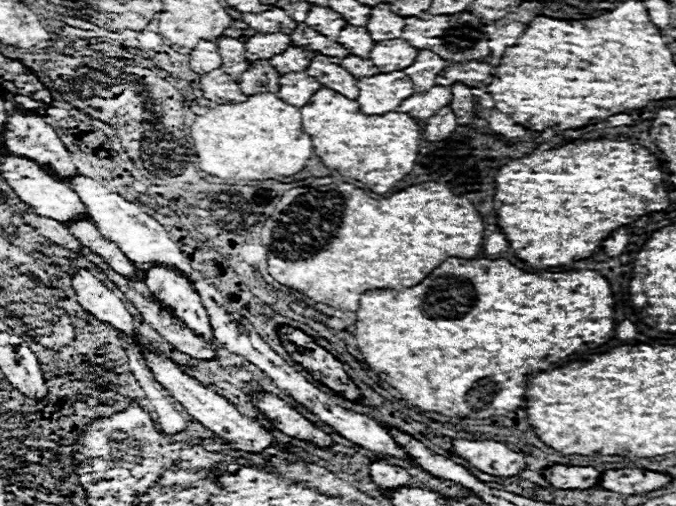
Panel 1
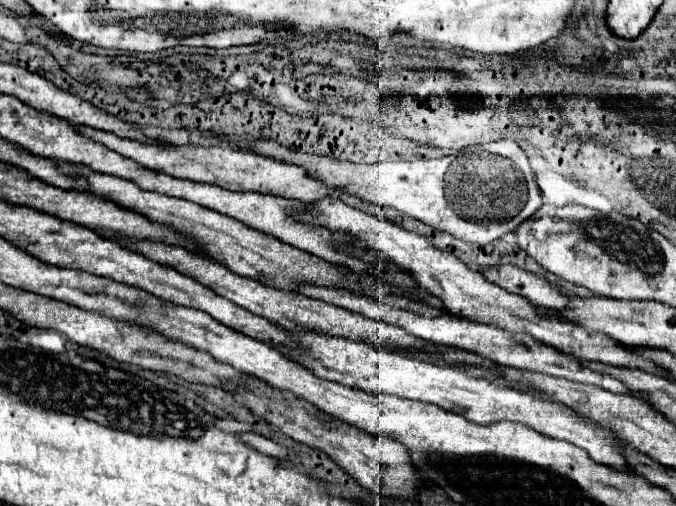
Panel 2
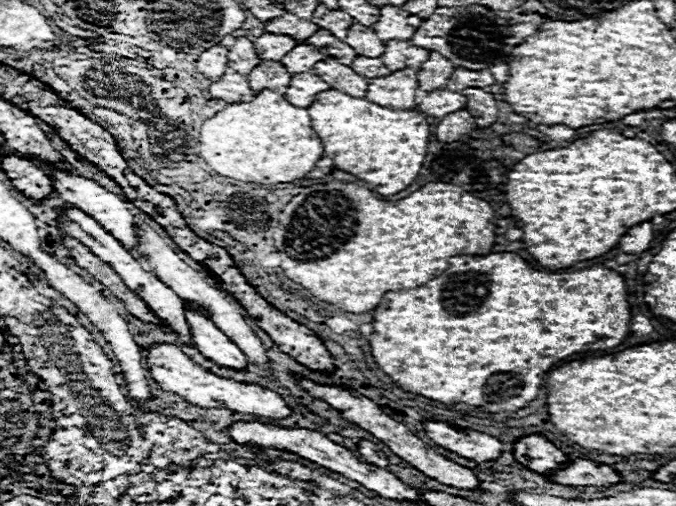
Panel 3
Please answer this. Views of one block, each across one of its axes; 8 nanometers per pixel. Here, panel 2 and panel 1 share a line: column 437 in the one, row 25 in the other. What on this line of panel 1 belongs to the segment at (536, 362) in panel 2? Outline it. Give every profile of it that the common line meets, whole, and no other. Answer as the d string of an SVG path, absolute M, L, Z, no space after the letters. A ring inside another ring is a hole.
M312 6L304 24L308 24L310 28L314 28L316 32L322 32L324 36L330 36L330 40L336 40L340 30L346 26L346 20L330 10L330 8L322 8L322 6Z

